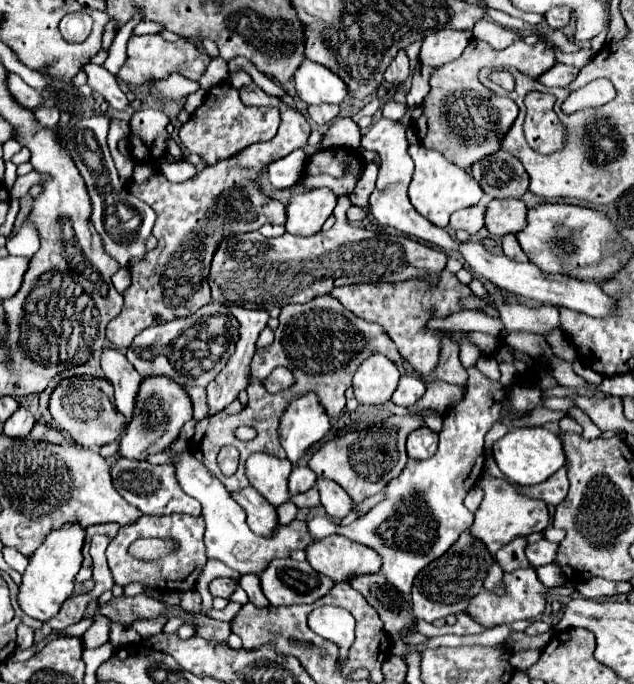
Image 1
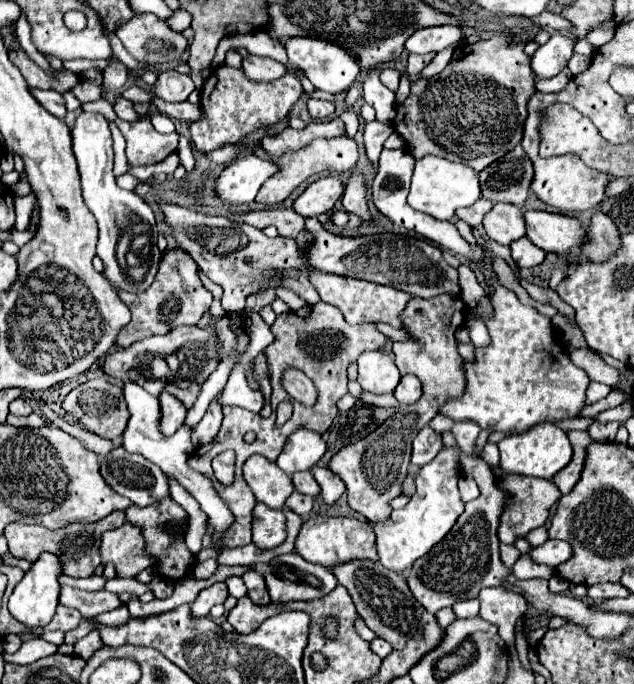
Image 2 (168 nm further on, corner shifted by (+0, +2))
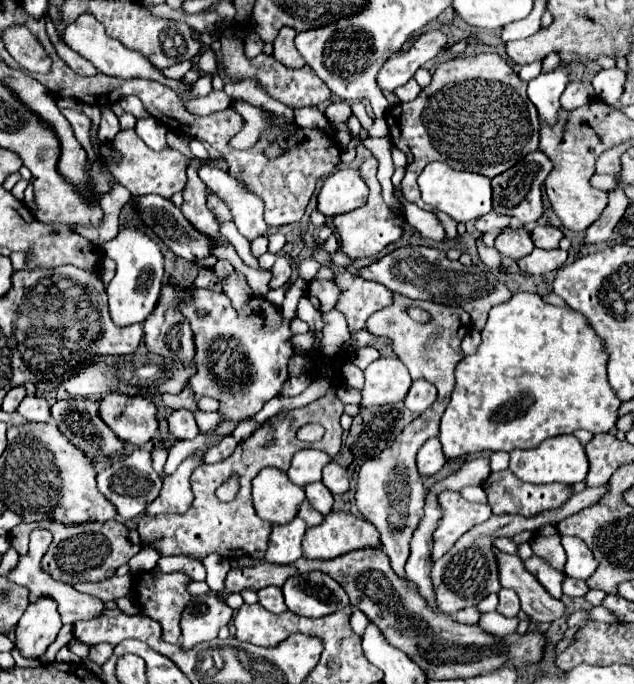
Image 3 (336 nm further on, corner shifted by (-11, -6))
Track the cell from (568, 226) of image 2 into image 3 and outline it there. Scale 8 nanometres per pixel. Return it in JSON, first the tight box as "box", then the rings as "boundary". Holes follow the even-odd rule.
{"box":[531,224,563,250],"boundary":[[[545,224],[545,226],[535,226],[533,232],[531,232],[531,238],[533,238],[537,248],[551,250],[551,248],[559,246],[559,240],[563,238],[563,232],[559,228],[555,228],[555,226]]]}

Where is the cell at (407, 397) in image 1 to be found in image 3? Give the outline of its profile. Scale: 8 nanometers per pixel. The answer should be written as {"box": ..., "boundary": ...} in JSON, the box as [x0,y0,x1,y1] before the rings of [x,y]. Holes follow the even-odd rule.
{"box":[405,380,437,416],"boundary":[[[415,380],[405,398],[405,406],[417,416],[423,414],[437,400],[437,388],[427,380]]]}

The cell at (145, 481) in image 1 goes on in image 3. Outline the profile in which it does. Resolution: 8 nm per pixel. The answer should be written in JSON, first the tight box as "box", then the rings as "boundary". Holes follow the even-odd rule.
{"box":[97,448,163,518],"boundary":[[[137,448],[129,456],[117,460],[111,468],[99,472],[97,486],[117,506],[121,518],[133,518],[141,514],[147,508],[147,504],[151,504],[159,496],[163,488],[163,480],[151,466],[151,452],[145,448]]]}

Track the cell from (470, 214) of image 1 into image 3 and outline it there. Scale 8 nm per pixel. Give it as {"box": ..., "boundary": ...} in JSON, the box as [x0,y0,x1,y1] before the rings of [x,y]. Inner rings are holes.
{"box":[475,212,511,234],"boundary":[[[489,212],[487,216],[481,216],[477,222],[475,222],[475,228],[485,234],[485,232],[495,232],[495,230],[501,230],[505,226],[509,226],[511,218],[509,216],[499,216],[495,212]]]}

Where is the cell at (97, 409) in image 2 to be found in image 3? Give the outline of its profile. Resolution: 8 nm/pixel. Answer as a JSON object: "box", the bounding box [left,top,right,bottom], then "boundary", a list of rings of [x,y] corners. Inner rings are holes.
{"box":[99,392,157,446],"boundary":[[[109,392],[99,400],[99,418],[119,436],[119,440],[133,446],[143,446],[153,440],[157,422],[157,410],[149,398],[123,396]]]}

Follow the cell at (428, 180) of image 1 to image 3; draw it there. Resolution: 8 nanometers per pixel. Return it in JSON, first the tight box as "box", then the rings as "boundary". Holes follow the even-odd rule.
{"box":[419,162,491,222],"boundary":[[[431,162],[419,176],[419,188],[425,204],[449,214],[455,222],[469,222],[491,212],[491,180],[487,176],[457,172],[443,162]]]}

